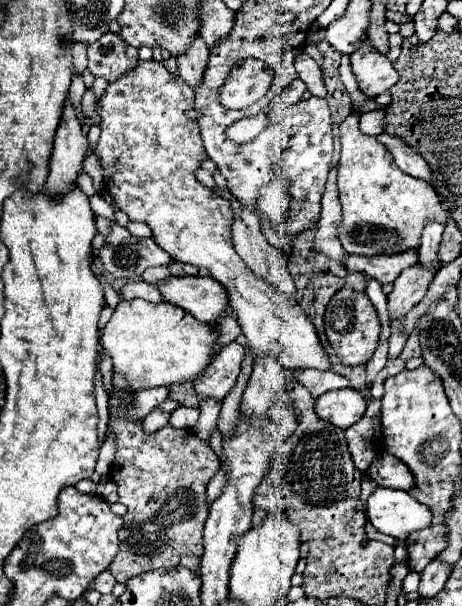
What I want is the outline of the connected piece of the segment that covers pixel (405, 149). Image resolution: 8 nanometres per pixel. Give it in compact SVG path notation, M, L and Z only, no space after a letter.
M381 134L377 136L377 140L381 144L385 144L395 160L395 164L409 176L413 178L421 178L429 184L433 184L433 172L427 166L425 158L421 154L417 154L413 148L409 148L403 140L399 140L399 136L391 136L391 134Z

